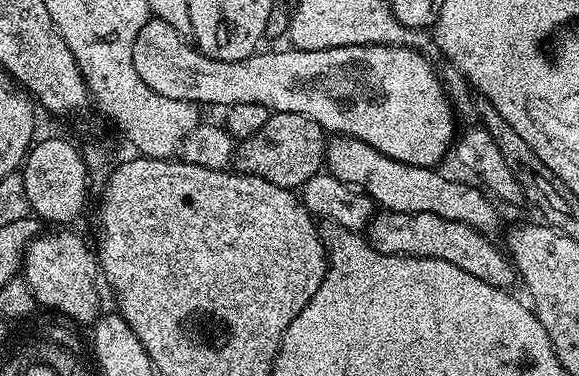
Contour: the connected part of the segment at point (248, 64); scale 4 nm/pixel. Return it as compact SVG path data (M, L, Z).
M149 17L147 24L142 28L142 32L134 44L134 68L138 68L138 76L142 76L146 88L154 88L154 92L158 92L158 96L169 98L170 100L182 100L183 102L193 104L205 102L208 106L221 106L221 108L237 106L238 104L262 104L269 112L278 114L282 112L298 112L302 116L306 116L310 120L317 122L329 135L343 136L344 138L357 138L366 144L370 144L370 148L382 152L382 156L390 156L390 160L398 160L402 164L410 164L411 166L436 168L440 166L439 162L442 161L447 154L449 157L450 151L454 146L454 139L458 134L456 114L452 111L454 102L446 86L440 83L440 78L436 75L436 70L432 67L431 60L426 56L427 53L413 50L410 46L339 46L338 48L322 48L321 50L287 49L288 50L268 50L265 54L263 54L263 52L257 52L251 54L249 58L243 58L237 62L214 60L200 53L195 45L190 44L189 39L178 36L178 32L174 32L174 28L170 28L170 24L166 24L163 20Z

